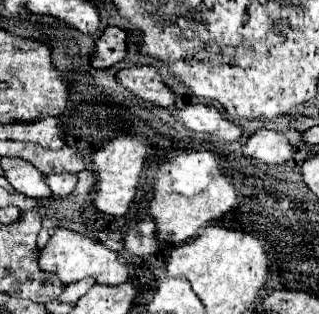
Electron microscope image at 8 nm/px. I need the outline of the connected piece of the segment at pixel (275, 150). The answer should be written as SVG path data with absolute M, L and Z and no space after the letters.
M257 130L245 144L243 154L255 158L265 164L279 164L287 160L295 160L299 156L299 148L293 146L283 132L277 130Z

